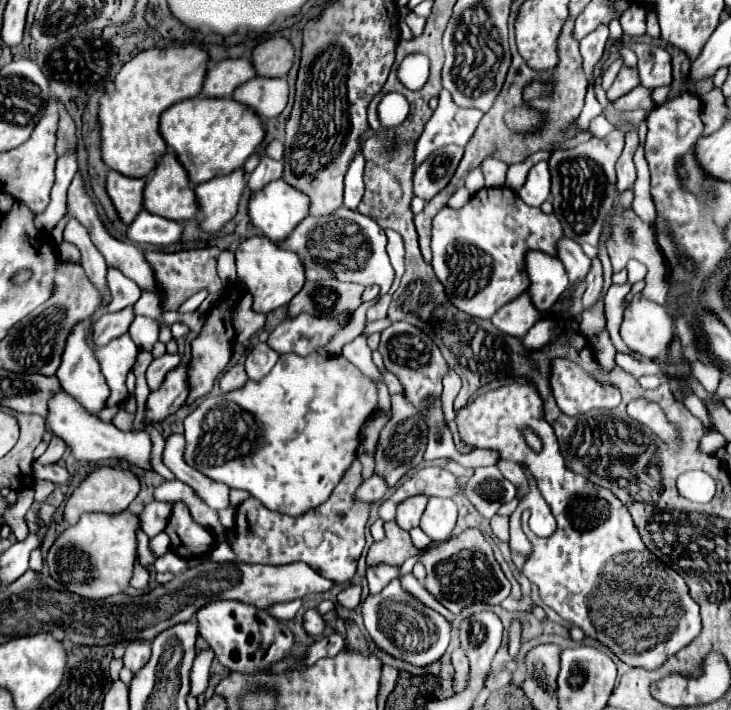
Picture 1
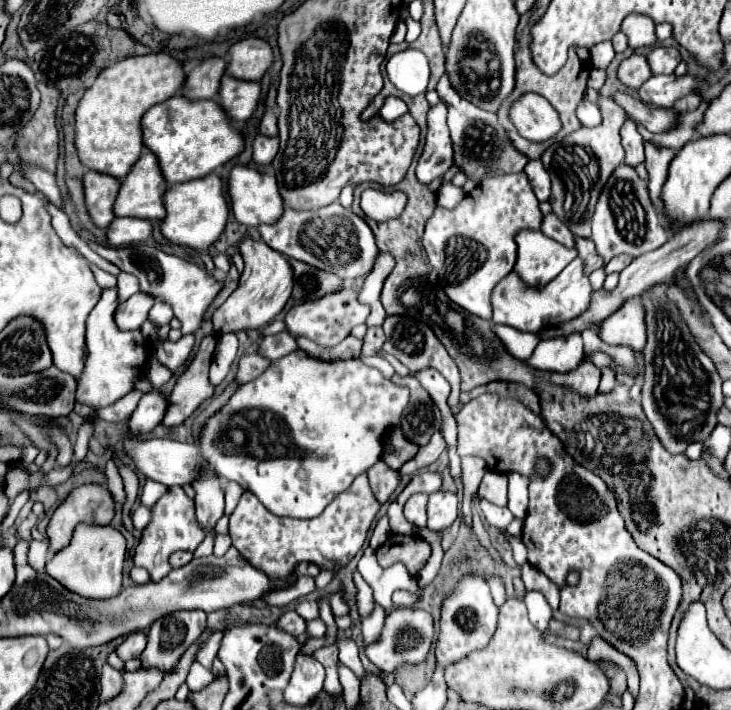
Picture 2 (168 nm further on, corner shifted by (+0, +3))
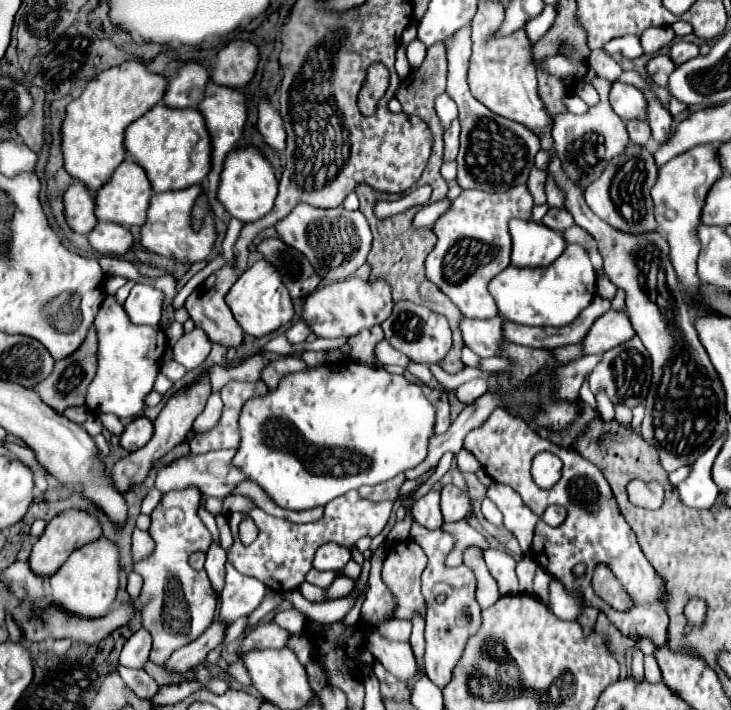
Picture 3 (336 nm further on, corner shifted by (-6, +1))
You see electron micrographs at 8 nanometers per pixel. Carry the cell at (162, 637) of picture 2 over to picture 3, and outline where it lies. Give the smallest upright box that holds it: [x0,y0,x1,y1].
[133,487,217,663]

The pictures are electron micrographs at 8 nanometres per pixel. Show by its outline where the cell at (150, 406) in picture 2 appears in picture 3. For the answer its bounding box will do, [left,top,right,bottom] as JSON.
[119,415,153,451]

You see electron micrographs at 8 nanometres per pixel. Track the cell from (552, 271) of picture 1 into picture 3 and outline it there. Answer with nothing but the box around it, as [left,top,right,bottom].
[509,221,565,267]

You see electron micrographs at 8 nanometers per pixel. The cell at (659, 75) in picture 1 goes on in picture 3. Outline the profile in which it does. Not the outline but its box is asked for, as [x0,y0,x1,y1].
[671,41,699,65]

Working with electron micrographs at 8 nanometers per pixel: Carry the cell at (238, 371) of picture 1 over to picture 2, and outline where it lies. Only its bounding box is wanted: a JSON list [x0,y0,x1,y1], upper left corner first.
[235,353,269,385]

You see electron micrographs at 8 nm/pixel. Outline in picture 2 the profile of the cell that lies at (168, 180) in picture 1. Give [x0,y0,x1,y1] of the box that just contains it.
[115,151,169,219]

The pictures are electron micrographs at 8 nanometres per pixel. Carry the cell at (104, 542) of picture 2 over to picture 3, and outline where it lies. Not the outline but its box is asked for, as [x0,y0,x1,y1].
[49,537,119,619]

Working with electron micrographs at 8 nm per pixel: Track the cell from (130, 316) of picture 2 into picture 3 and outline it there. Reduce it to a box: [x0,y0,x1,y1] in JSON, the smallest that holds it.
[125,285,163,325]

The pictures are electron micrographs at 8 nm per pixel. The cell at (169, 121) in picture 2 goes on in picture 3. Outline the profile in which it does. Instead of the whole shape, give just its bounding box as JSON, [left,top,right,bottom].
[125,103,211,193]

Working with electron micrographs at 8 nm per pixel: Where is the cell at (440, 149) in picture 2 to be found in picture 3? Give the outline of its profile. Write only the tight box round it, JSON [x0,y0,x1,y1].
[443,119,459,159]

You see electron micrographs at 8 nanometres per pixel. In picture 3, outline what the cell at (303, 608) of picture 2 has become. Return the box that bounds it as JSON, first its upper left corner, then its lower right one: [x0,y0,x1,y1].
[271,609,305,639]

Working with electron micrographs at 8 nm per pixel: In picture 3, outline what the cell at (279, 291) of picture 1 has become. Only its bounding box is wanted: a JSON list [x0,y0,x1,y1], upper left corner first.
[227,259,293,337]

